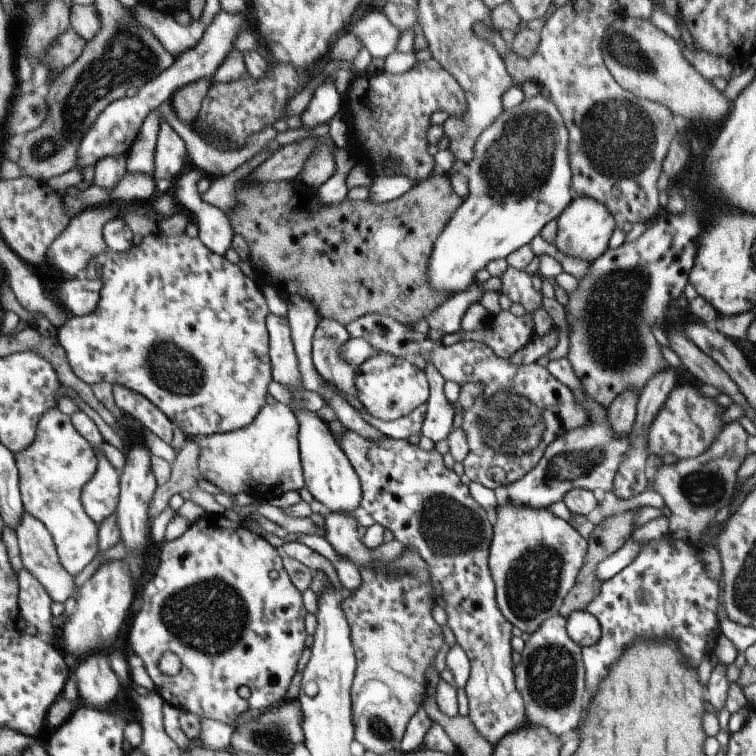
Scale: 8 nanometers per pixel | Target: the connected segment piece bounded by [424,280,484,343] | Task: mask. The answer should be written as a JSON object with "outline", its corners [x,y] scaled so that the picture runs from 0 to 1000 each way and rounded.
{"outline":[[[623,372],[615,384],[604,385],[575,410],[571,410],[561,423],[567,429],[565,444],[574,454],[583,454],[582,447],[608,435],[608,423],[622,402],[631,401],[640,388],[636,374]]]}

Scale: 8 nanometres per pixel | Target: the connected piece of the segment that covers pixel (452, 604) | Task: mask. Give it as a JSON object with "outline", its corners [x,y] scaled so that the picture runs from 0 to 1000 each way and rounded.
{"outline":[[[455,565],[447,575],[446,587],[475,634],[475,679],[488,680],[496,692],[519,704],[520,712],[526,714],[533,725],[549,726],[563,743],[571,770],[574,799],[586,803],[591,813],[590,827],[599,836],[603,849],[620,874],[620,894],[614,907],[620,952],[644,981],[655,985],[663,975],[679,970],[700,955],[694,950],[689,919],[680,906],[677,858],[673,853],[677,828],[665,817],[655,796],[653,772],[644,746],[646,722],[651,710],[648,679],[626,661],[619,643],[610,639],[598,620],[589,618],[585,601],[574,593],[560,595],[536,581],[517,578],[501,578],[492,583]]]}

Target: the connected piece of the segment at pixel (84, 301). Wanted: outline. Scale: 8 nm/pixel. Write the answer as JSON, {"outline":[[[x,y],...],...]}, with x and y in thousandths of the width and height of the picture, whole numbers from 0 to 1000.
{"outline":[[[103,364],[95,369],[86,369],[86,373],[73,381],[70,397],[75,399],[75,394],[78,394],[94,415],[112,418],[112,415],[123,413],[131,399],[132,368],[134,365],[115,369],[110,364]]]}

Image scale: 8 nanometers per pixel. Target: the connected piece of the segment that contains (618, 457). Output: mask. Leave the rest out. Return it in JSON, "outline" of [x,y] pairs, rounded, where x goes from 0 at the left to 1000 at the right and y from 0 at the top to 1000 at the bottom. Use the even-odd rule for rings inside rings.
{"outline":[[[747,472],[725,479],[722,488],[729,493],[729,497],[733,497],[741,507],[745,507],[753,515],[753,519],[757,519],[759,529],[769,536],[769,540],[778,549],[778,557],[767,565],[757,566],[741,575],[735,575],[735,578],[721,590],[716,606],[702,622],[688,635],[683,635],[675,642],[661,647],[659,652],[661,664],[679,665],[684,669],[697,668],[709,673],[724,673],[725,669],[729,669],[733,664],[743,661],[743,656],[755,647],[806,649],[811,631],[819,615],[823,612],[827,599],[832,595],[835,581],[839,577],[839,571],[835,569],[825,575],[817,575],[815,571],[811,571],[811,567],[806,563],[802,554],[804,552],[804,542],[772,520],[770,503],[759,493],[753,478]]]}

